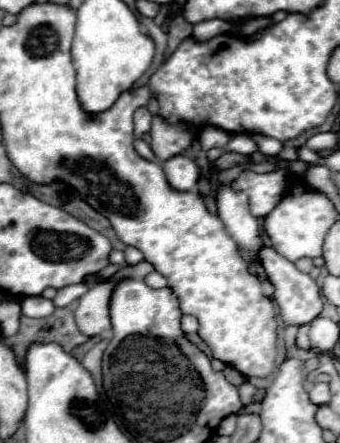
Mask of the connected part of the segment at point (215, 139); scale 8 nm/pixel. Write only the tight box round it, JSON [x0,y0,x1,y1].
[199,126,229,150]

